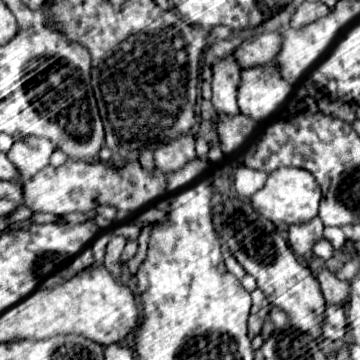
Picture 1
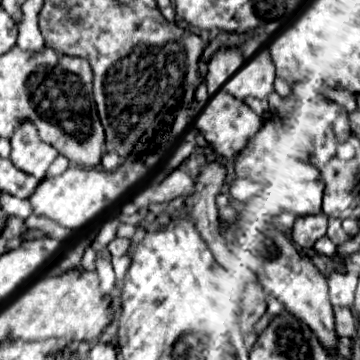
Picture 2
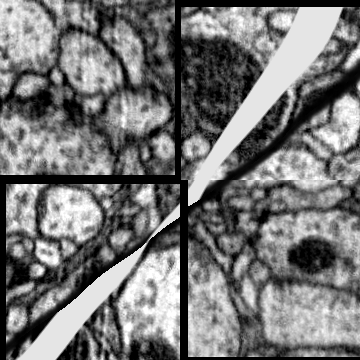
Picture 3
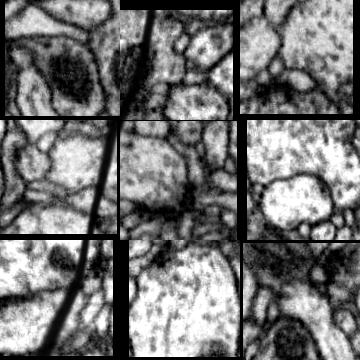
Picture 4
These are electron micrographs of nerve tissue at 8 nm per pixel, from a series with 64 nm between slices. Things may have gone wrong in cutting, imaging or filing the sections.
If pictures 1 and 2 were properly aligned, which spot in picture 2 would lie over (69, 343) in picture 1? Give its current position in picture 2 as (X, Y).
(60, 342)

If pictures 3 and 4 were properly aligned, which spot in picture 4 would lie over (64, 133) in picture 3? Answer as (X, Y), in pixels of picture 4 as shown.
(285, 132)

